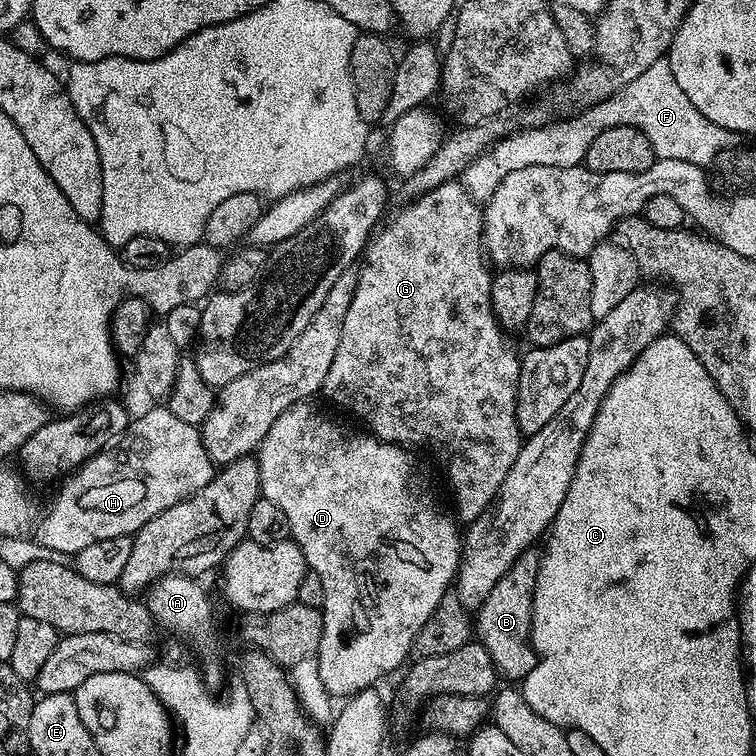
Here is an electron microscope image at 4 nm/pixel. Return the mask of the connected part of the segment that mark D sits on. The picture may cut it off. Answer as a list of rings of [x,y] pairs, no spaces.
[[[301,402],[290,406],[280,415],[278,422],[270,426],[270,434],[266,434],[258,449],[260,490],[263,499],[274,502],[282,510],[282,514],[286,514],[292,531],[291,539],[295,540],[302,550],[309,569],[316,572],[318,578],[322,578],[322,587],[326,589],[326,602],[322,609],[324,614],[322,642],[318,646],[315,657],[320,661],[322,682],[326,686],[328,695],[333,698],[347,698],[364,688],[373,687],[377,683],[375,680],[390,675],[404,659],[408,660],[412,656],[412,643],[418,630],[426,626],[426,618],[434,614],[434,606],[438,606],[438,602],[442,602],[442,598],[453,587],[456,571],[460,568],[462,551],[462,536],[459,531],[456,533],[457,521],[440,509],[439,502],[432,497],[431,490],[424,485],[424,480],[420,477],[415,462],[412,461],[413,453],[407,447],[379,440],[367,431],[359,431],[348,432],[346,425],[323,416],[312,402]]]

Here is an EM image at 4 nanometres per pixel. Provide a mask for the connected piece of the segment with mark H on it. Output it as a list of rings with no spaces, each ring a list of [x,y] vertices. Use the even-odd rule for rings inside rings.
[[[166,406],[152,408],[135,417],[115,443],[59,481],[60,493],[36,524],[36,540],[44,548],[75,554],[94,542],[132,536],[162,510],[202,490],[217,471],[197,425],[174,418]]]

